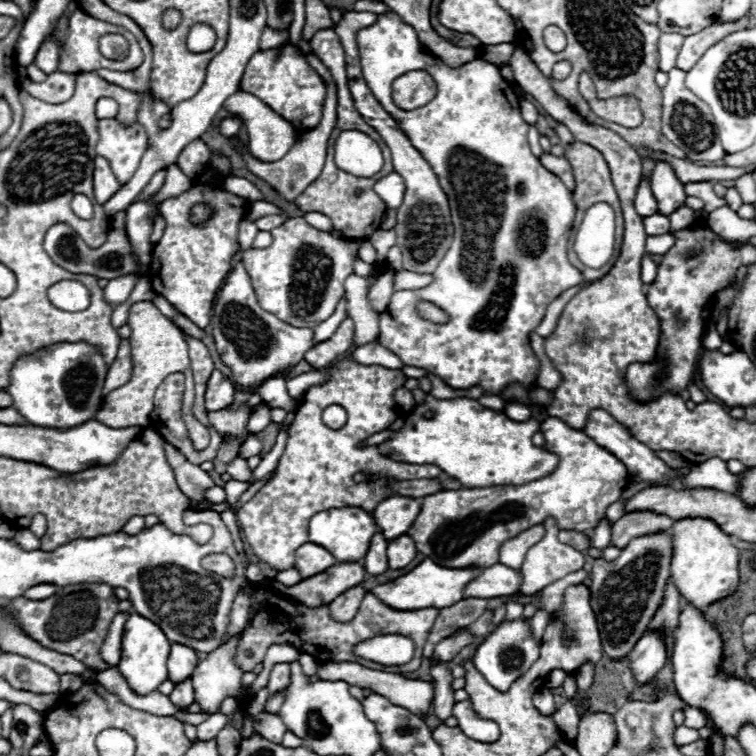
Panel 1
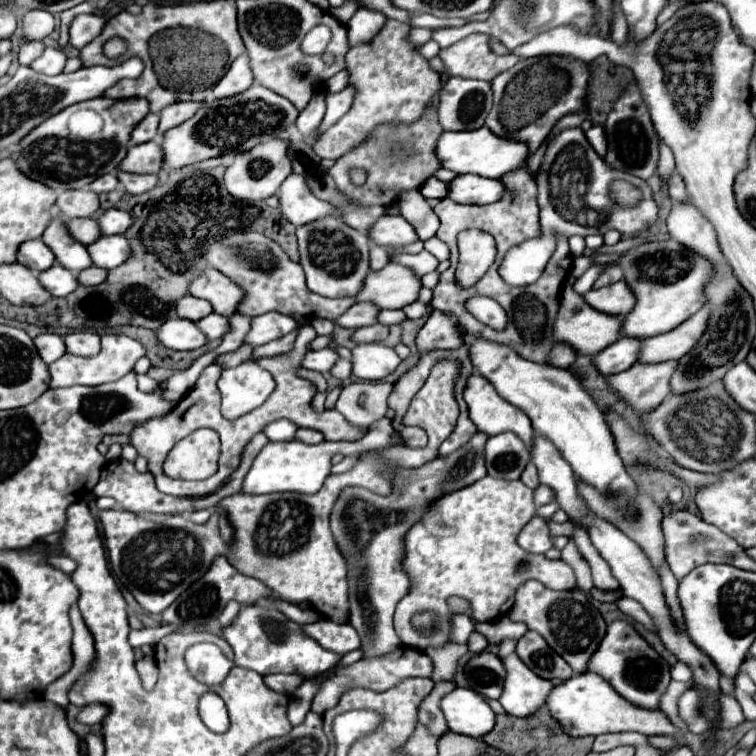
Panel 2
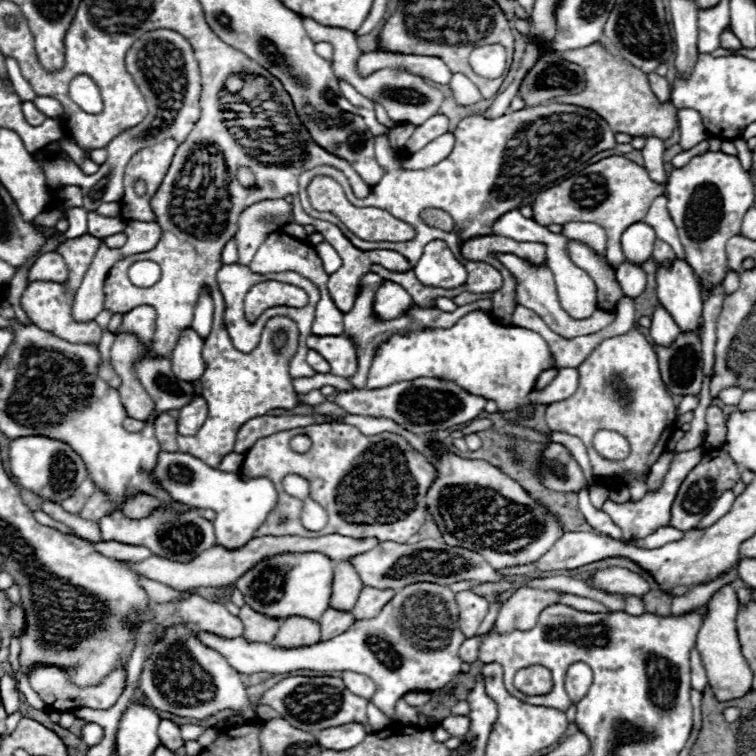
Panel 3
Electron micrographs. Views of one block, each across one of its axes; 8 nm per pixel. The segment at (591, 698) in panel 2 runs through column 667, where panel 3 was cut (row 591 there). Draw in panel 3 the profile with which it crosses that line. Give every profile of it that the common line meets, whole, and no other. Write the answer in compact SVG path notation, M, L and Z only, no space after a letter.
M726 584L708 600L706 618L696 638L696 650L702 656L702 662L708 674L708 684L712 686L712 692L720 702L740 698L752 688L752 670L740 652L740 642L736 632L736 610L738 610L736 592L730 584Z

